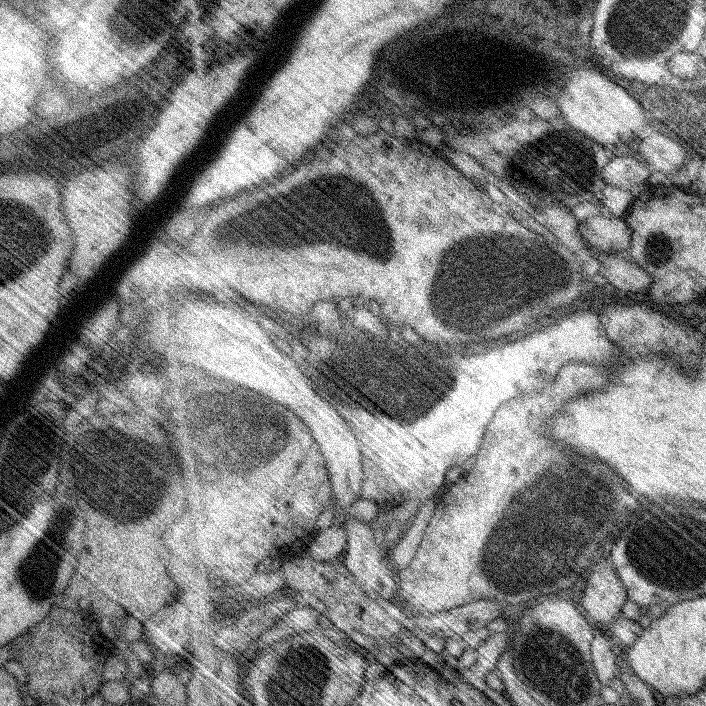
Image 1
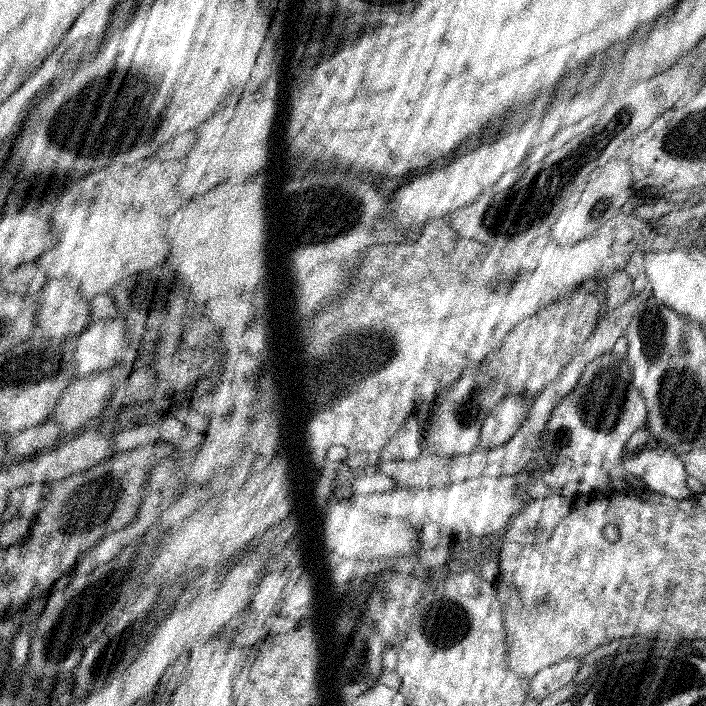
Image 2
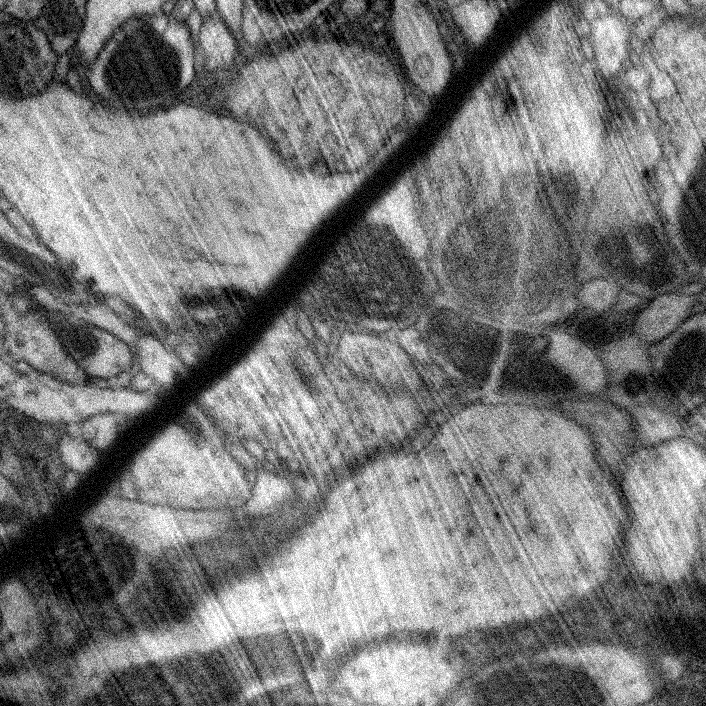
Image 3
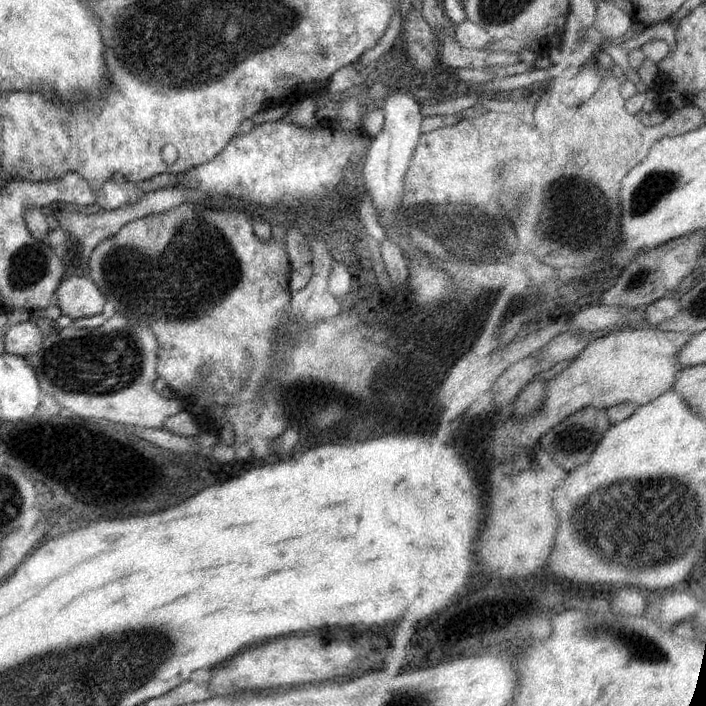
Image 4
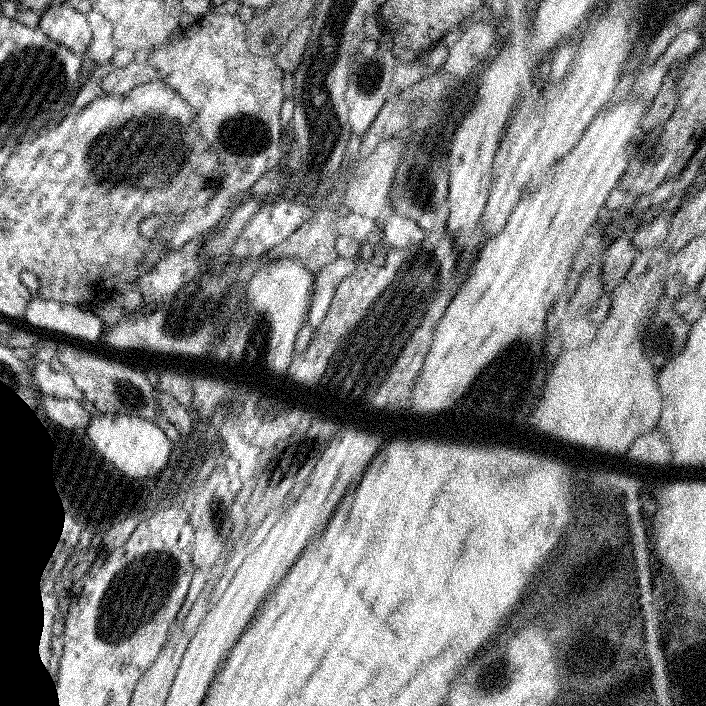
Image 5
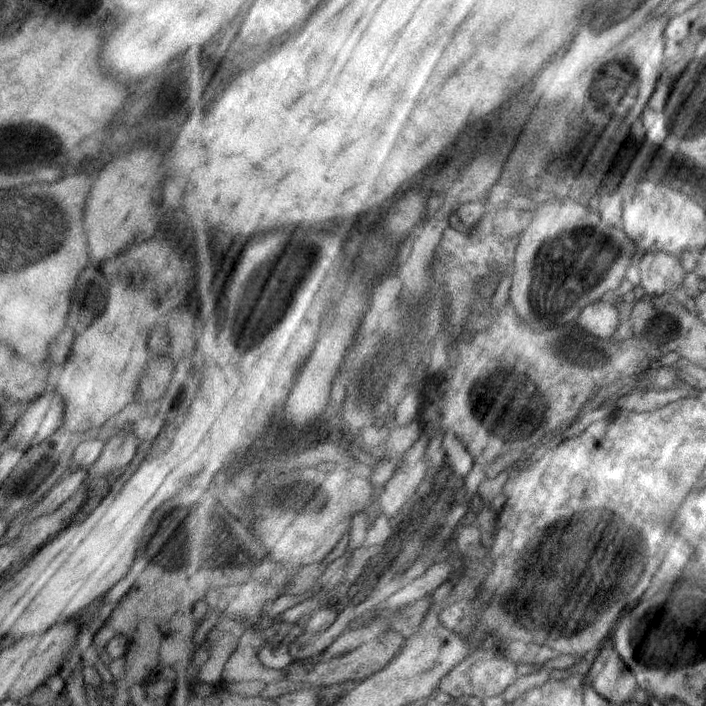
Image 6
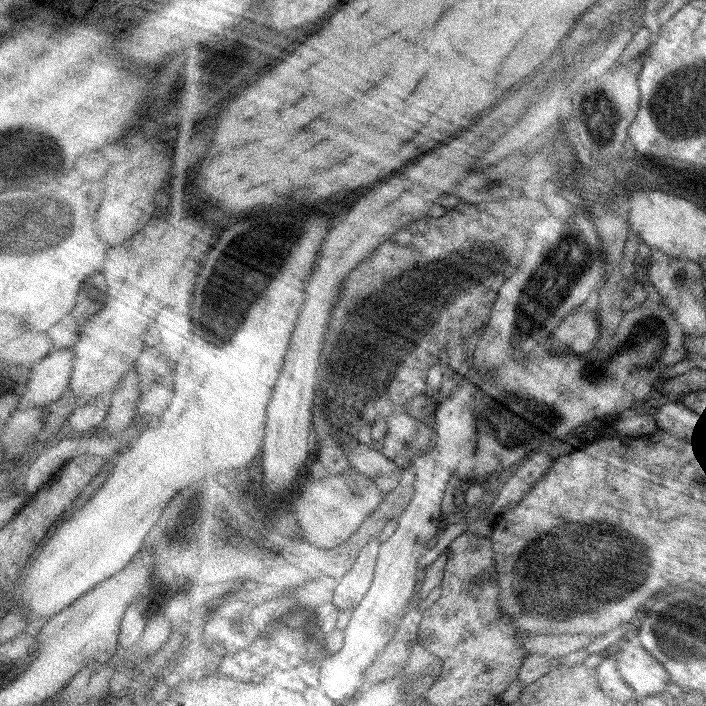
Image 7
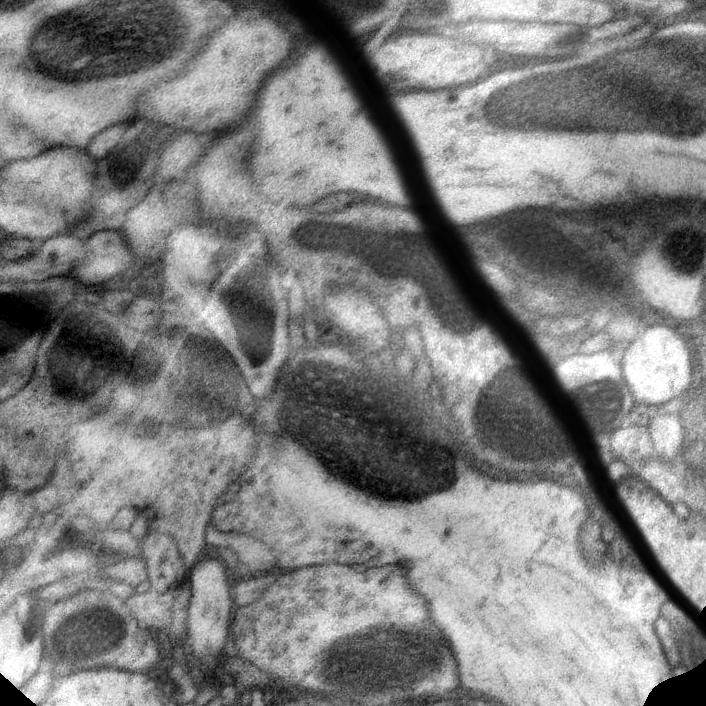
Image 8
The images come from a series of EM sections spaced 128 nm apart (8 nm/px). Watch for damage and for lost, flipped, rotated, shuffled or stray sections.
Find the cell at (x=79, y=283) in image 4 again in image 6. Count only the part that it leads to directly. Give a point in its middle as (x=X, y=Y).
(x=601, y=318)

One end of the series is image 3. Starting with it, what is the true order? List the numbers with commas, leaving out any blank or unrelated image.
3, 8, 1, 4, 6, 7, 5, 2

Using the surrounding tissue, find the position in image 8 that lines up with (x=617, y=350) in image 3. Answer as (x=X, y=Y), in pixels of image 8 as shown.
(x=129, y=244)

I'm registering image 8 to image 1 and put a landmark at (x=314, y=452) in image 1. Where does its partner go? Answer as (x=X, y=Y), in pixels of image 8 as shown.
(x=249, y=447)

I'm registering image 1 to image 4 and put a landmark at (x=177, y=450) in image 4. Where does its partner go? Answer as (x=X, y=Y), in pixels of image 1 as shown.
(x=426, y=117)

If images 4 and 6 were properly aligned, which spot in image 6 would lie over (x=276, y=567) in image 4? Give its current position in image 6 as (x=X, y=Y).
(x=324, y=102)

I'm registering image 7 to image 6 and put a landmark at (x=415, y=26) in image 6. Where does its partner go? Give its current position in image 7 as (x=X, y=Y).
(x=418, y=24)

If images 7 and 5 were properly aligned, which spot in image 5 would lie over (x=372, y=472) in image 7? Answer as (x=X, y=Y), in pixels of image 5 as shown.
(x=376, y=230)

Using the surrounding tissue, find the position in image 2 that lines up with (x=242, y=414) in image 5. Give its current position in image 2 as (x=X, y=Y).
(x=541, y=277)

